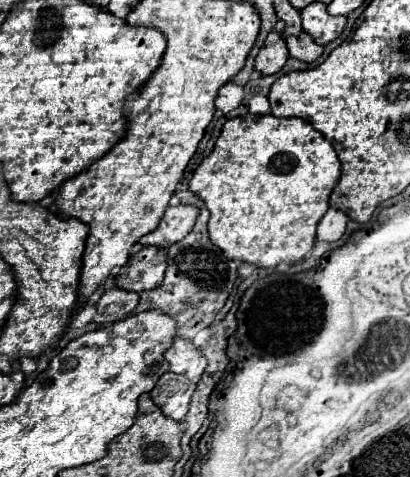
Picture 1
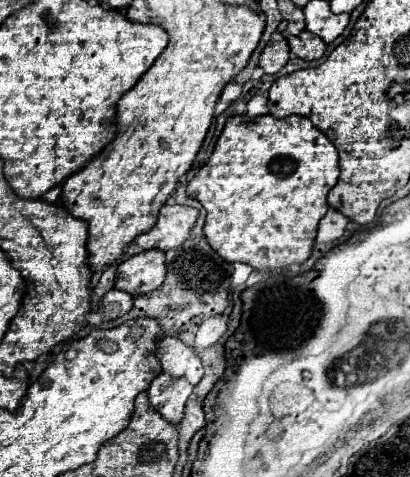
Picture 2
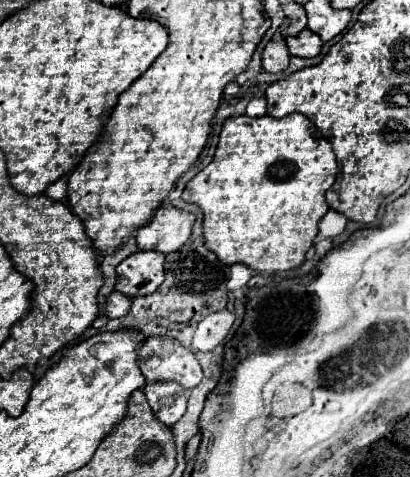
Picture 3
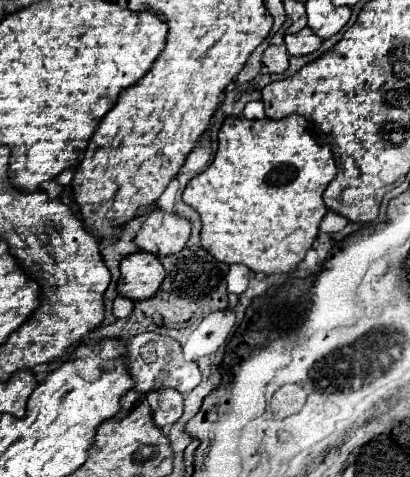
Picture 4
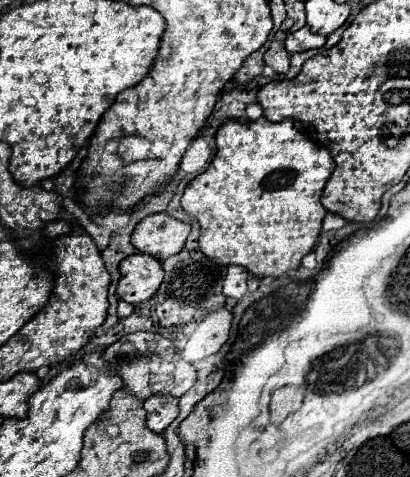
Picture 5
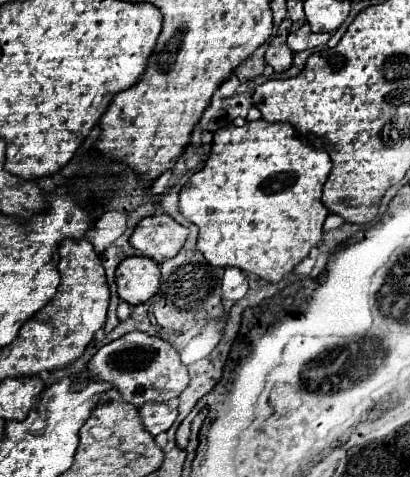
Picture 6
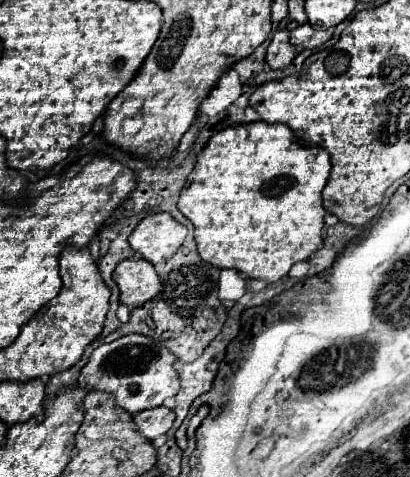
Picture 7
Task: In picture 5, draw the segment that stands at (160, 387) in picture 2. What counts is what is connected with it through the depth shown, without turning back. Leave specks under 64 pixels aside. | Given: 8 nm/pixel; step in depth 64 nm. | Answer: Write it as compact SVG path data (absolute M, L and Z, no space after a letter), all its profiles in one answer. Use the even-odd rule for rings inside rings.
M170 394L164 396L150 396L144 402L144 408L148 412L148 426L154 432L164 432L178 416L178 398L172 398Z

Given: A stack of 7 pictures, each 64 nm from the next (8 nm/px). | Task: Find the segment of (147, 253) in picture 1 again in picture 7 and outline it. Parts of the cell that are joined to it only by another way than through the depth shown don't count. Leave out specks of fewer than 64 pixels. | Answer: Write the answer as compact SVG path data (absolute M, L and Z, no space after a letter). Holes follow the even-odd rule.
M128 258L114 270L114 282L120 288L120 302L136 308L160 292L160 278L154 266L144 258Z

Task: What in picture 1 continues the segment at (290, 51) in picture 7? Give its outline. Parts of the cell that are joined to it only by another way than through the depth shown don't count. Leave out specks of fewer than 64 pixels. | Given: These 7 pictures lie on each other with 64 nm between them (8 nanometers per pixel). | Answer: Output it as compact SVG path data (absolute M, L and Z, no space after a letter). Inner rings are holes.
M274 32L264 40L258 56L256 56L256 62L254 62L254 68L268 76L268 74L276 74L288 60L288 50L286 50L286 42L282 36L274 36Z

